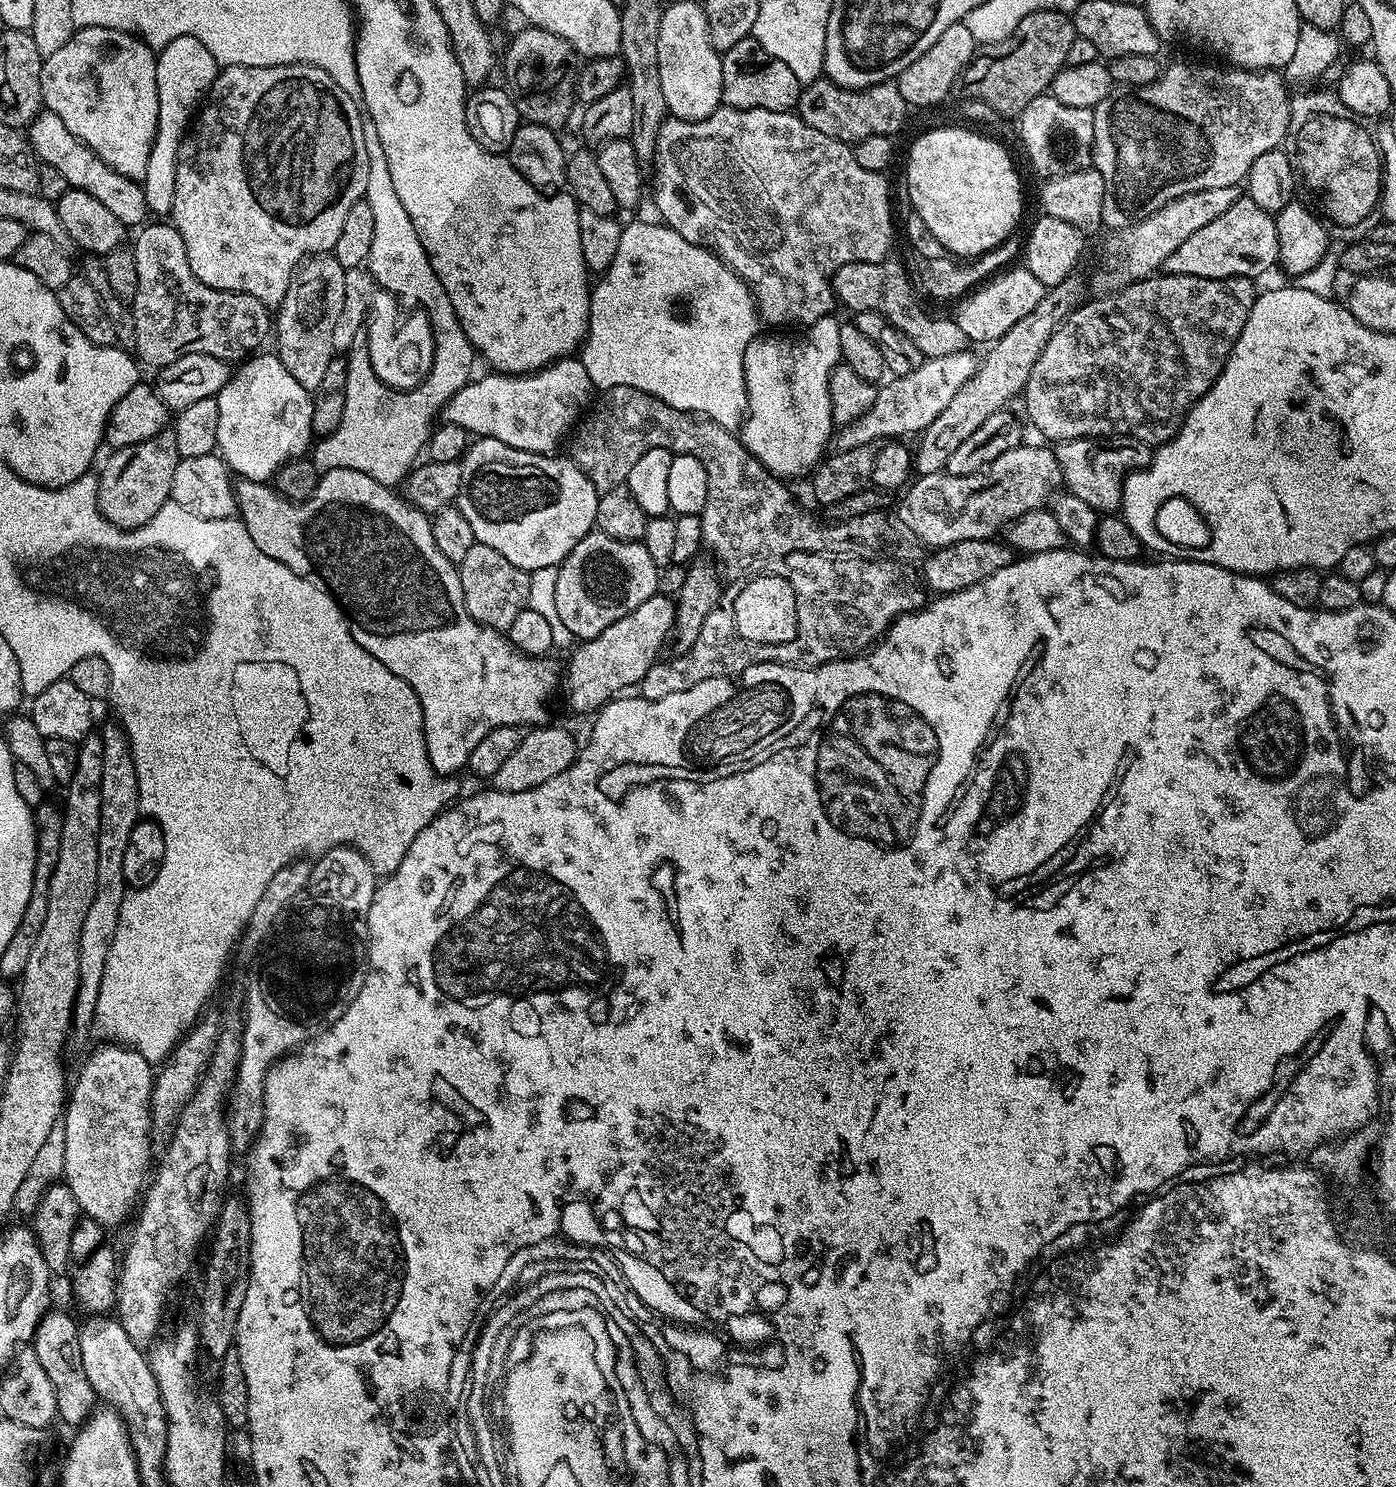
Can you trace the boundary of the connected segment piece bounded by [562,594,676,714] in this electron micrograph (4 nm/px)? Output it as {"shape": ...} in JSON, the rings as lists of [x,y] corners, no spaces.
{"shape":[[[657,594],[646,598],[646,602],[642,602],[638,610],[626,614],[626,618],[618,618],[614,626],[606,626],[602,634],[577,643],[571,649],[568,669],[562,672],[562,696],[564,692],[569,710],[595,713],[617,694],[631,689],[628,688],[631,684],[632,687],[639,685],[642,677],[661,659],[675,621],[673,597]]]}

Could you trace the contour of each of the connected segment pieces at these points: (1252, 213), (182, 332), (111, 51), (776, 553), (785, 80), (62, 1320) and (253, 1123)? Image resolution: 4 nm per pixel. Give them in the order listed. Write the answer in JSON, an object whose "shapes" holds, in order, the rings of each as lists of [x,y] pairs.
{"shapes":[[[[1239,198],[1234,201],[1224,214],[1207,223],[1200,230],[1190,235],[1190,238],[1182,242],[1174,253],[1166,258],[1163,271],[1170,276],[1197,276],[1198,278],[1230,278],[1231,276],[1247,276],[1257,278],[1263,272],[1268,272],[1277,267],[1280,259],[1278,250],[1278,230],[1276,218],[1273,213],[1266,212],[1258,206],[1258,202],[1247,198]]],[[[148,222],[137,232],[140,233],[134,251],[138,290],[130,307],[136,327],[134,352],[141,365],[149,364],[153,370],[159,370],[186,354],[210,354],[219,360],[240,362],[255,353],[267,336],[269,339],[274,328],[270,309],[250,294],[206,286],[190,270],[186,242],[182,242],[182,234],[178,234],[173,224]]],[[[77,27],[66,46],[44,57],[40,79],[44,108],[58,114],[66,130],[90,146],[90,150],[94,150],[94,154],[98,154],[106,166],[137,182],[143,181],[146,174],[146,162],[150,162],[150,150],[154,146],[154,134],[158,126],[156,57],[153,49],[130,32]]],[[[614,386],[613,388],[605,388],[595,397],[594,403],[587,409],[586,415],[579,421],[578,427],[571,433],[570,441],[572,440],[572,452],[570,452],[570,459],[590,478],[592,485],[596,487],[597,492],[605,492],[606,490],[614,490],[614,486],[625,483],[631,468],[634,467],[634,462],[638,462],[638,458],[642,458],[642,454],[646,454],[646,450],[654,450],[661,448],[662,450],[670,450],[677,456],[682,454],[690,454],[694,458],[698,458],[698,462],[702,462],[702,466],[706,466],[706,478],[708,479],[708,501],[702,513],[704,521],[704,542],[710,549],[716,551],[716,556],[720,559],[720,564],[724,567],[726,575],[732,579],[732,582],[739,581],[749,570],[755,569],[757,566],[763,565],[765,562],[773,560],[782,560],[785,556],[794,553],[818,553],[820,555],[841,555],[846,552],[852,543],[860,548],[874,550],[878,546],[890,543],[894,538],[894,528],[887,521],[889,516],[885,511],[871,512],[870,514],[859,515],[858,518],[852,518],[848,521],[831,521],[821,518],[819,520],[816,516],[811,516],[786,489],[783,488],[781,481],[773,476],[757,456],[751,456],[748,449],[744,447],[743,439],[735,431],[718,426],[714,421],[707,418],[697,418],[693,413],[683,412],[674,406],[666,406],[666,402],[659,400],[657,396],[646,394],[642,390],[638,390],[634,386]]],[[[752,36],[742,38],[742,42],[737,42],[735,46],[730,46],[730,50],[722,53],[722,82],[724,83],[723,103],[730,108],[765,108],[775,112],[791,112],[797,107],[802,91],[802,81],[794,78],[790,66],[766,54],[766,50],[762,50],[760,43]]],[[[49,1310],[40,1319],[36,1333],[32,1335],[30,1346],[38,1354],[38,1362],[42,1362],[42,1370],[50,1378],[54,1386],[54,1394],[58,1398],[56,1415],[68,1424],[79,1426],[85,1424],[98,1408],[98,1397],[94,1386],[90,1386],[90,1378],[86,1378],[86,1369],[82,1366],[82,1342],[80,1341],[80,1324],[68,1312]]],[[[347,846],[331,848],[312,864],[312,873],[304,891],[299,892],[291,904],[282,910],[282,914],[276,920],[276,925],[272,927],[272,935],[267,936],[263,944],[260,945],[258,960],[261,960],[261,964],[254,965],[252,973],[248,976],[248,1001],[242,1004],[244,1030],[240,1034],[240,1064],[236,1068],[236,1082],[230,1093],[230,1107],[226,1112],[228,1133],[232,1135],[233,1149],[247,1149],[256,1139],[256,1133],[260,1130],[260,1123],[264,1121],[264,1079],[272,1065],[276,1061],[284,1059],[285,1056],[292,1055],[307,1040],[312,1040],[319,1032],[324,1032],[334,1022],[338,1022],[338,1018],[342,1018],[342,1014],[348,1011],[350,1002],[354,1002],[354,998],[358,998],[358,990],[362,990],[364,975],[368,973],[368,911],[377,887],[378,873],[373,870],[370,862],[361,852]]]]}

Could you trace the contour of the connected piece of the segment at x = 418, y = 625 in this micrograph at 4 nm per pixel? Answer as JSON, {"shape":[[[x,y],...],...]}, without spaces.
{"shape":[[[340,468],[332,469],[323,473],[319,477],[316,489],[313,490],[312,496],[306,498],[300,503],[288,500],[287,497],[281,496],[271,483],[261,482],[258,480],[237,479],[234,487],[236,489],[236,506],[238,509],[238,518],[246,526],[250,538],[254,538],[254,546],[262,550],[262,554],[270,554],[278,562],[282,562],[294,574],[298,574],[304,580],[309,580],[311,584],[317,584],[325,592],[331,594],[340,605],[345,616],[348,617],[350,634],[354,634],[354,642],[362,646],[386,670],[398,674],[416,692],[416,697],[420,700],[422,714],[424,715],[424,737],[426,738],[426,748],[428,757],[434,766],[434,770],[442,776],[451,777],[456,774],[459,768],[463,769],[468,763],[470,754],[490,730],[498,730],[502,726],[544,726],[549,723],[548,720],[548,703],[552,700],[552,695],[558,692],[558,668],[552,658],[542,656],[527,656],[525,652],[519,652],[510,641],[507,635],[499,628],[487,628],[485,624],[479,624],[474,618],[470,618],[470,610],[466,610],[466,602],[462,598],[462,582],[457,565],[452,564],[438,550],[434,542],[432,533],[432,522],[429,513],[418,510],[411,502],[404,499],[403,495],[395,487],[388,487],[382,482],[375,481],[368,473],[360,470]]]}

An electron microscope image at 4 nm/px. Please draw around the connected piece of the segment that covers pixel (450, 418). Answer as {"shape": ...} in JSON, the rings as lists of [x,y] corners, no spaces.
{"shape":[[[565,358],[555,360],[548,367],[530,372],[527,376],[490,374],[481,380],[473,380],[448,399],[442,409],[442,416],[447,423],[462,426],[473,437],[489,436],[498,438],[498,442],[506,442],[506,446],[514,446],[518,450],[552,454],[559,449],[556,447],[559,446],[560,439],[564,435],[565,439],[573,431],[577,421],[585,415],[593,396],[594,389],[590,374],[586,374],[586,366],[578,358]]]}

